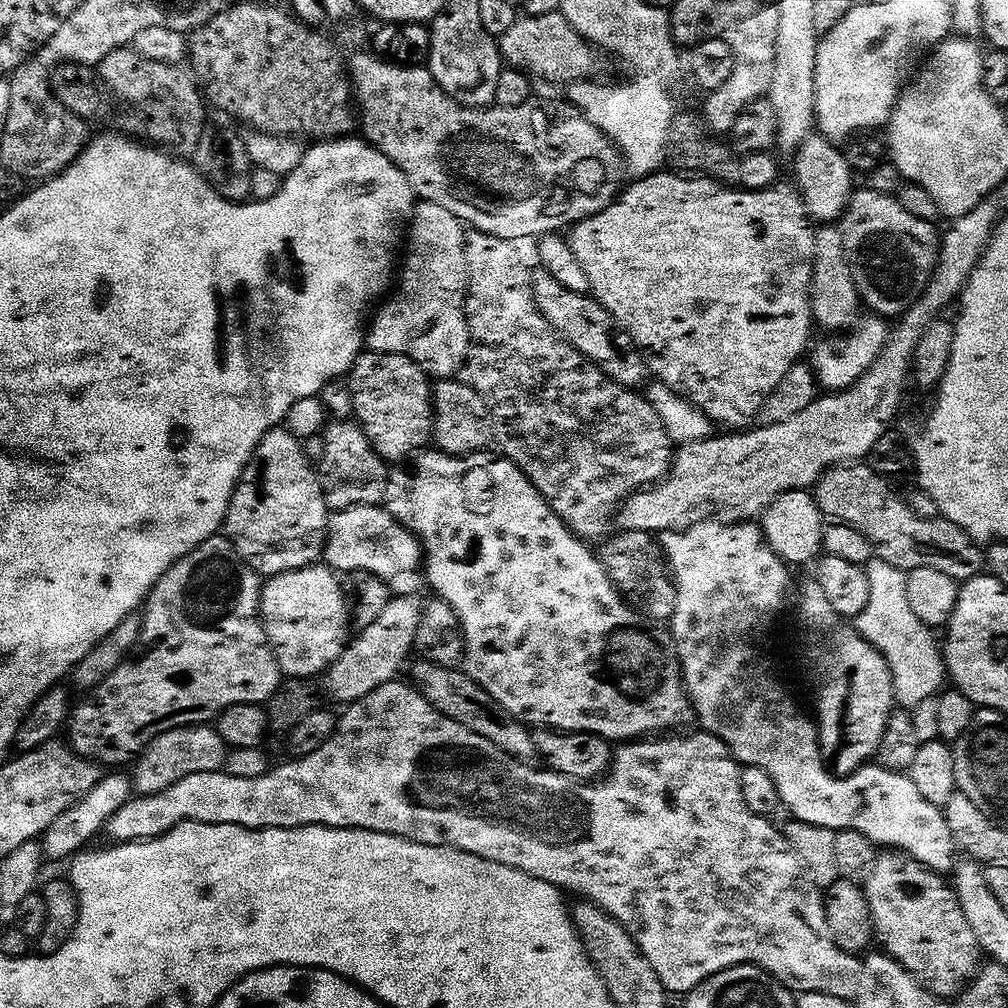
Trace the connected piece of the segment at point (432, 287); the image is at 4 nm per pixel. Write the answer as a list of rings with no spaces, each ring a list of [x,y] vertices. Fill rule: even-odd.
[[[429,200],[417,203],[410,221],[410,229],[412,233],[407,233],[406,236],[406,252],[408,248],[408,257],[403,257],[402,268],[404,264],[404,273],[399,273],[398,284],[400,280],[400,289],[396,293],[391,293],[392,301],[381,310],[376,316],[376,321],[371,321],[370,327],[366,332],[366,348],[367,351],[377,352],[378,354],[394,354],[395,356],[405,356],[410,358],[420,366],[423,372],[427,372],[429,377],[432,378],[452,378],[457,375],[456,371],[465,367],[466,361],[470,355],[470,349],[473,345],[472,335],[468,329],[468,309],[466,307],[466,301],[468,299],[468,267],[466,266],[466,246],[468,245],[466,239],[465,225],[454,214],[450,214],[450,210],[446,210],[446,206],[438,206],[434,202]]]

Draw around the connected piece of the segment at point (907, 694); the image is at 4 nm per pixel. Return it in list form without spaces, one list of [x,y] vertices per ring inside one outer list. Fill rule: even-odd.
[[[904,610],[901,616],[886,617],[884,624],[872,620],[872,615],[871,611],[867,611],[858,617],[858,631],[865,642],[872,644],[889,664],[896,687],[897,705],[904,710],[913,710],[945,687],[946,665],[941,645],[936,645],[936,640],[932,637],[935,636],[933,629],[923,624],[918,614],[910,610]]]

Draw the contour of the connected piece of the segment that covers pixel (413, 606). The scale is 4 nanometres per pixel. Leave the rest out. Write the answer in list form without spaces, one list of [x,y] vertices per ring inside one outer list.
[[[393,595],[377,621],[359,632],[345,647],[338,662],[334,662],[326,673],[328,692],[340,706],[355,704],[366,698],[366,694],[378,690],[378,686],[393,683],[399,677],[396,675],[400,667],[407,662],[408,655],[413,655],[416,647],[421,611],[422,600],[418,597]]]

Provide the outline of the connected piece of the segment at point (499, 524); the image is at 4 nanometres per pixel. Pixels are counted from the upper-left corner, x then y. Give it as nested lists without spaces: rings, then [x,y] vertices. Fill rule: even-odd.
[[[488,450],[452,455],[447,451],[428,451],[415,453],[408,462],[412,464],[405,463],[391,469],[384,504],[386,511],[403,528],[409,528],[420,539],[420,546],[426,557],[426,568],[428,564],[428,584],[436,591],[433,593],[445,600],[458,614],[460,630],[464,634],[466,671],[484,688],[486,694],[490,694],[509,715],[528,726],[558,732],[589,732],[591,736],[600,736],[609,742],[635,742],[653,734],[680,730],[683,729],[680,728],[683,724],[693,723],[694,713],[684,686],[684,666],[680,662],[680,653],[674,650],[667,635],[664,637],[660,632],[652,632],[653,625],[637,609],[626,603],[600,564],[597,553],[584,549],[587,548],[585,541],[556,517],[556,512],[548,505],[545,496],[528,481],[528,475],[511,460],[500,454],[491,456],[491,451]]]

